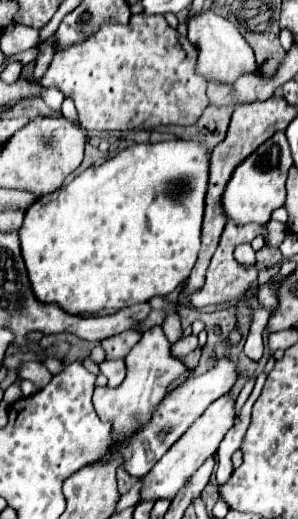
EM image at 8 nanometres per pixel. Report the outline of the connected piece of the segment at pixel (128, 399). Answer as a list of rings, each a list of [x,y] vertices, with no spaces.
[[[151,327],[143,333],[141,341],[131,349],[125,357],[127,361],[127,377],[125,381],[111,389],[111,387],[95,387],[93,393],[93,407],[101,419],[113,421],[113,441],[123,441],[137,425],[145,423],[153,409],[161,403],[167,393],[167,385],[183,375],[187,369],[183,362],[171,357],[171,343],[167,341],[161,327]]]

